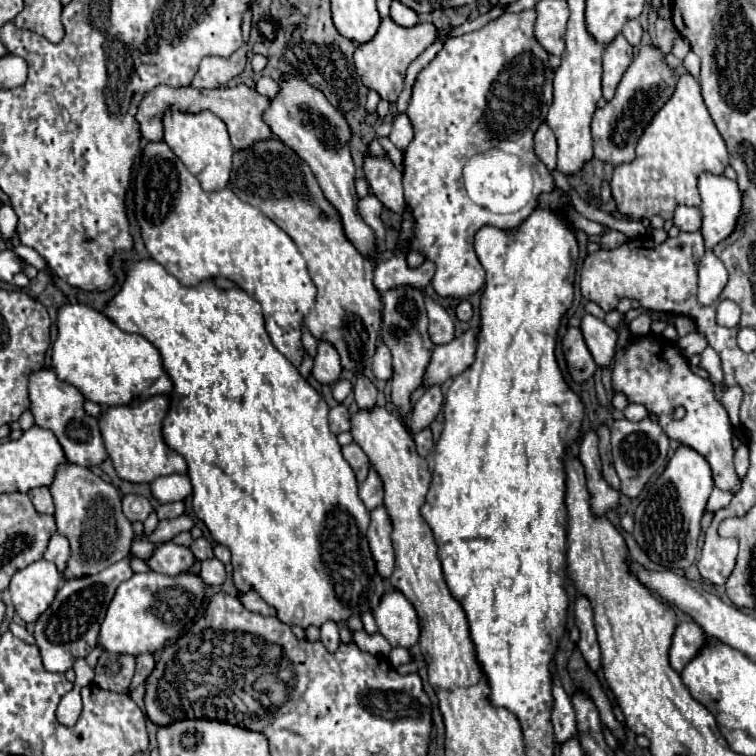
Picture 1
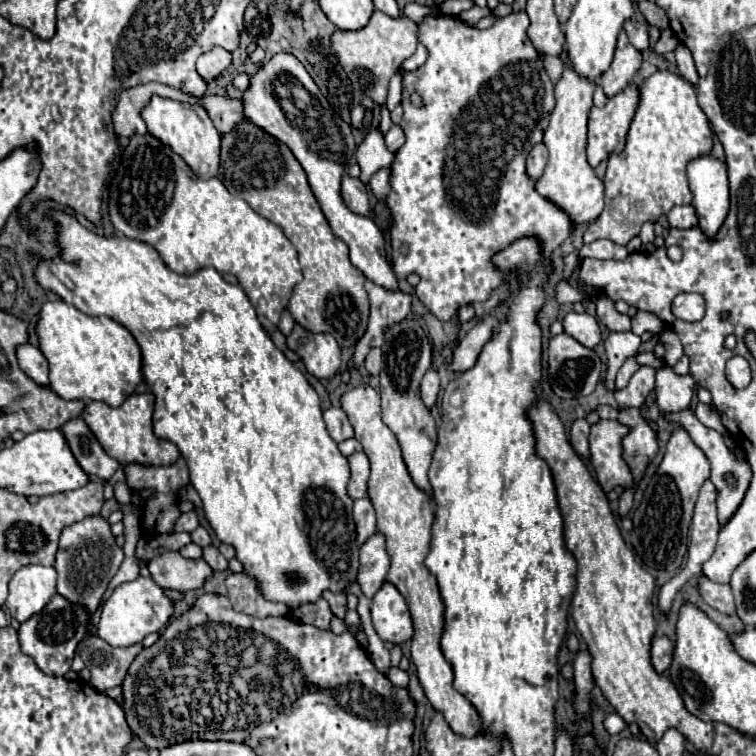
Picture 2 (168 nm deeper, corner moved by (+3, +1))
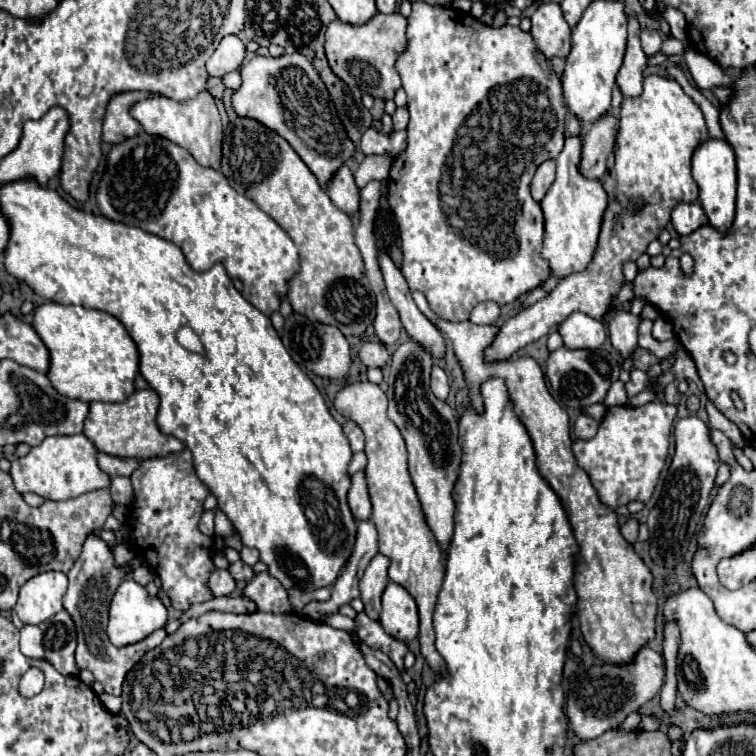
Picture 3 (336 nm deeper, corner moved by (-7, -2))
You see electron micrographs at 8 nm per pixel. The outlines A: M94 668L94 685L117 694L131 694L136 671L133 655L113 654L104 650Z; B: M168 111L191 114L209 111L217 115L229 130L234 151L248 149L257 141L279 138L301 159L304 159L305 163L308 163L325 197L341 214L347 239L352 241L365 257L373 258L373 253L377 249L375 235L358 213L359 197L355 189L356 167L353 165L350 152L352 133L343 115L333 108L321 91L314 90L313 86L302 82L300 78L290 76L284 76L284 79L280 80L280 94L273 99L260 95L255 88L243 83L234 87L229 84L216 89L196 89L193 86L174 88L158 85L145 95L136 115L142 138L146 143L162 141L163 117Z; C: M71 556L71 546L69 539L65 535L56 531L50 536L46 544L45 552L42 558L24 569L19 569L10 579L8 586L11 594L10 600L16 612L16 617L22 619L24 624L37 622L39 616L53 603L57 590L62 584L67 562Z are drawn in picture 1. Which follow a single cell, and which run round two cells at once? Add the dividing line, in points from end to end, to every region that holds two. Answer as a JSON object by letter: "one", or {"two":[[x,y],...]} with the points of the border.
{"A":"one","B":{"two":[[271,99],[262,117],[275,136]]},"C":{"two":[[42,558],[49,560],[62,577]]}}

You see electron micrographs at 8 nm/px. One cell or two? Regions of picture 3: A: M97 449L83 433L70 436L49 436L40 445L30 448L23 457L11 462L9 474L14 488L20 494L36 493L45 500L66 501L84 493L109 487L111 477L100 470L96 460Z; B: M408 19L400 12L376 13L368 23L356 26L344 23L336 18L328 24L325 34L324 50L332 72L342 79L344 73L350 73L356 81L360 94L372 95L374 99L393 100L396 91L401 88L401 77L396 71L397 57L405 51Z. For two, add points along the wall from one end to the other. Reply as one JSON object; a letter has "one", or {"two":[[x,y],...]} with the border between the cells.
{"A":"one","B":"one"}

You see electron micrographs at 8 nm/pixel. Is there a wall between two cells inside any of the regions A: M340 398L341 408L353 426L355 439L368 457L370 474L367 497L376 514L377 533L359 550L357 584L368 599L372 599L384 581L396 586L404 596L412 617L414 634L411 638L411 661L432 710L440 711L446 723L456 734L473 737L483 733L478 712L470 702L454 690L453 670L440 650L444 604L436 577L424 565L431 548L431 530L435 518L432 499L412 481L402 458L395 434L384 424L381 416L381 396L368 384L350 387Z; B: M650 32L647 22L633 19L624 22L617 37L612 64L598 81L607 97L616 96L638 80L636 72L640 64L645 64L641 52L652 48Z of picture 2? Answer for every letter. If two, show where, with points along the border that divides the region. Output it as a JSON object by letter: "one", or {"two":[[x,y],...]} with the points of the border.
{"A":{"two":[[377,533],[383,537],[385,550],[389,557],[389,567],[385,573],[386,580]]},"B":{"two":[[623,28],[628,40],[640,53]]}}

